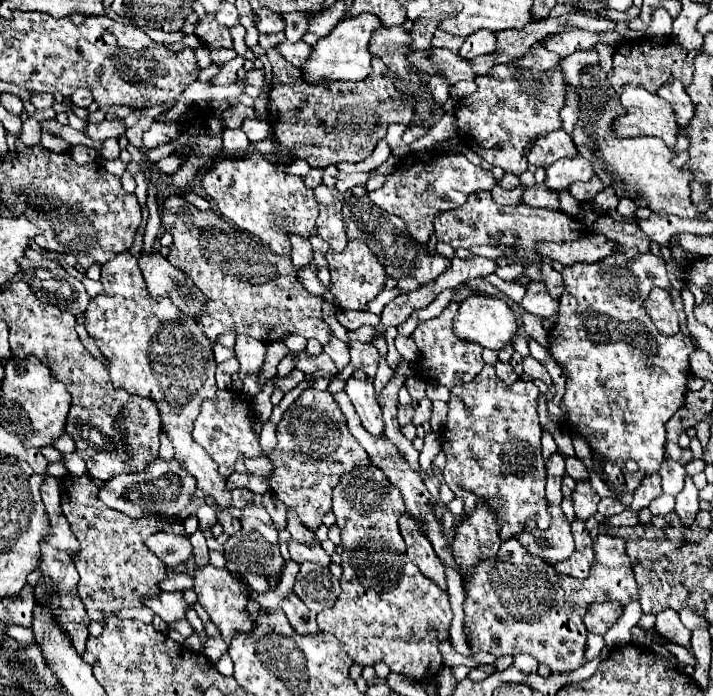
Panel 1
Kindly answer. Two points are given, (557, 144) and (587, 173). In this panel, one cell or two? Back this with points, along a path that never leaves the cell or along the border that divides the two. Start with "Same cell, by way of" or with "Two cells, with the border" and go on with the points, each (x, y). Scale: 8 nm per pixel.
Two cells, with the border (546, 168), (549, 165), (552, 165), (555, 161), (558, 161), (559, 159), (576, 157), (579, 154)

